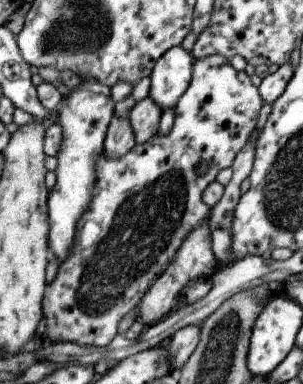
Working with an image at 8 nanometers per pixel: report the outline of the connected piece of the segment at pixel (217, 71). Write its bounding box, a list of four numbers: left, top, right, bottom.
[42,54,265,346]

